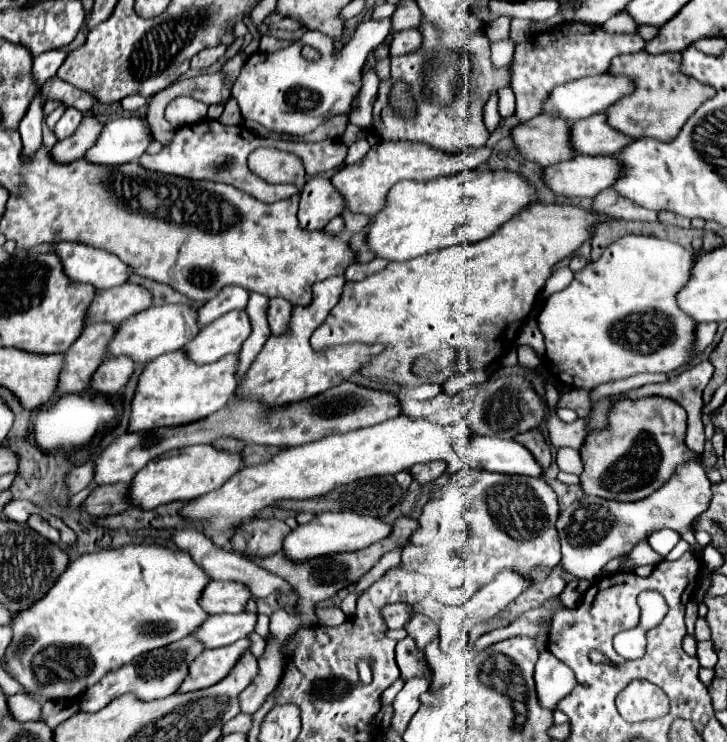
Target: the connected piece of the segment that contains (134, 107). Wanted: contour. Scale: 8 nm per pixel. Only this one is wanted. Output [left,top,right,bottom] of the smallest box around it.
[120,96,146,112]

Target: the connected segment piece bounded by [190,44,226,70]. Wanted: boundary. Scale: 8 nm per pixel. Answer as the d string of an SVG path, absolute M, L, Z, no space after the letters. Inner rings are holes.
M218 44L218 46L212 46L212 48L204 48L202 52L198 52L198 54L190 60L190 68L194 68L194 70L208 68L208 66L214 64L224 52L226 52L226 44Z

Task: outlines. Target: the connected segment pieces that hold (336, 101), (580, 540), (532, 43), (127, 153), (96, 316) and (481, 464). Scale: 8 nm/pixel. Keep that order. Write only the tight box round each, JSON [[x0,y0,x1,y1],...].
[[232,18,392,136],[556,462,710,580],[510,22,646,122],[84,116,152,166],[86,284,152,324],[454,434,542,476]]

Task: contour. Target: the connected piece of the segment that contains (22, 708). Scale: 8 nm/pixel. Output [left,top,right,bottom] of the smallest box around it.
[6,694,40,722]

